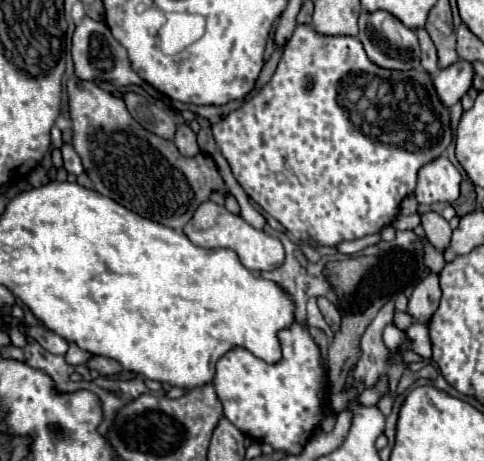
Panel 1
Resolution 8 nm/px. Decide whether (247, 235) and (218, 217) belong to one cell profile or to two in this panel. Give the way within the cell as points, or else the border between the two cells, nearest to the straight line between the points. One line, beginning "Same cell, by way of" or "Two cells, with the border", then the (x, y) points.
Same cell, by way of (234, 229)

